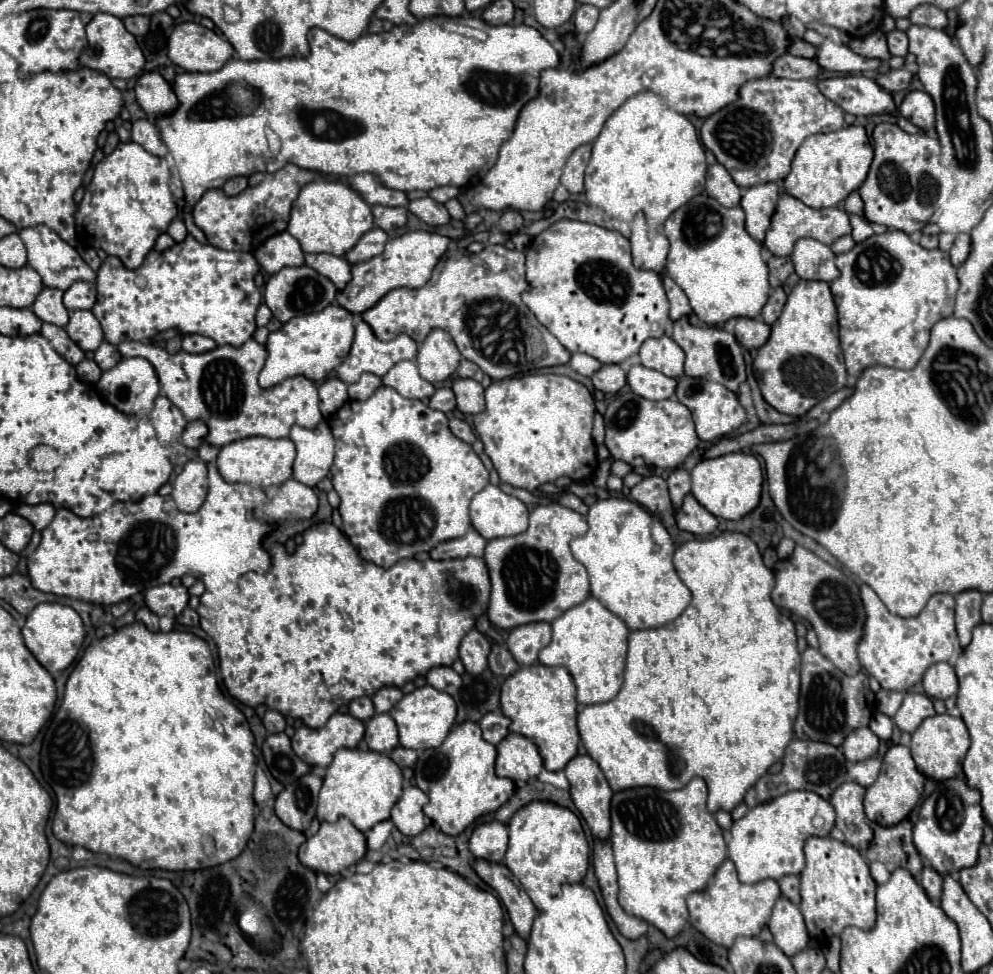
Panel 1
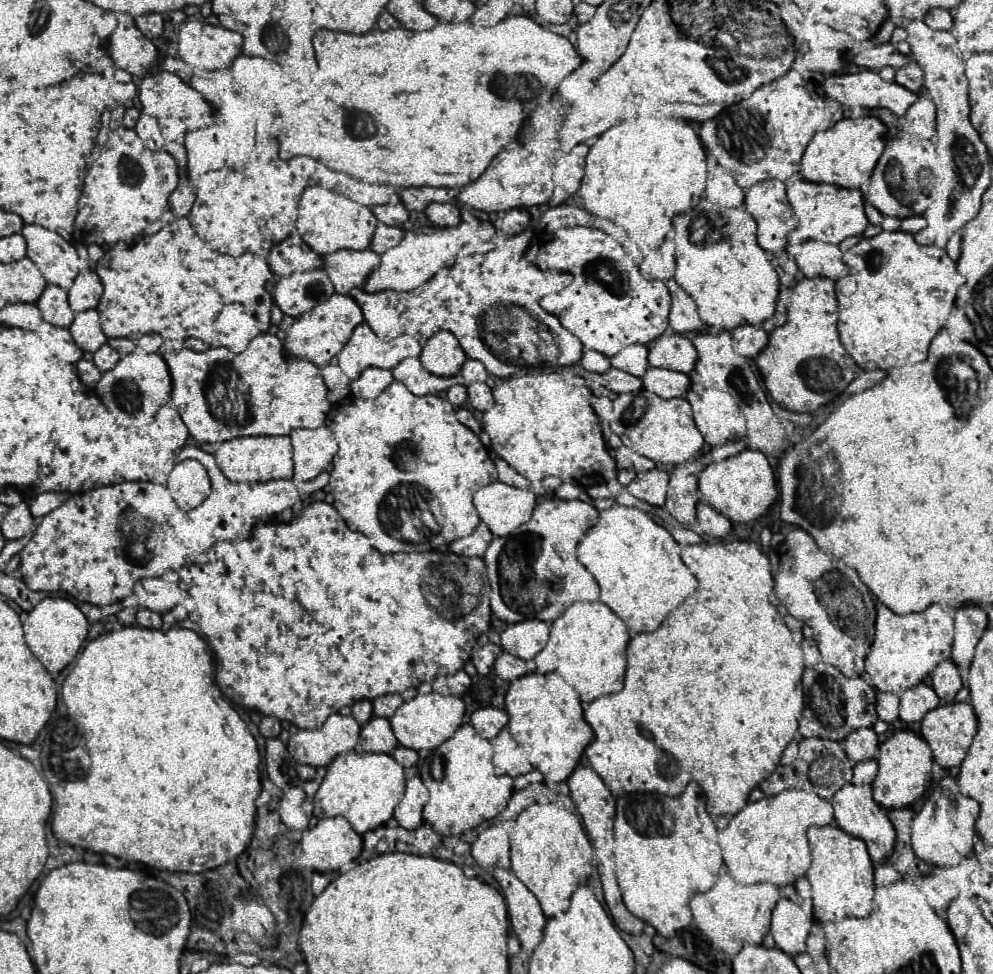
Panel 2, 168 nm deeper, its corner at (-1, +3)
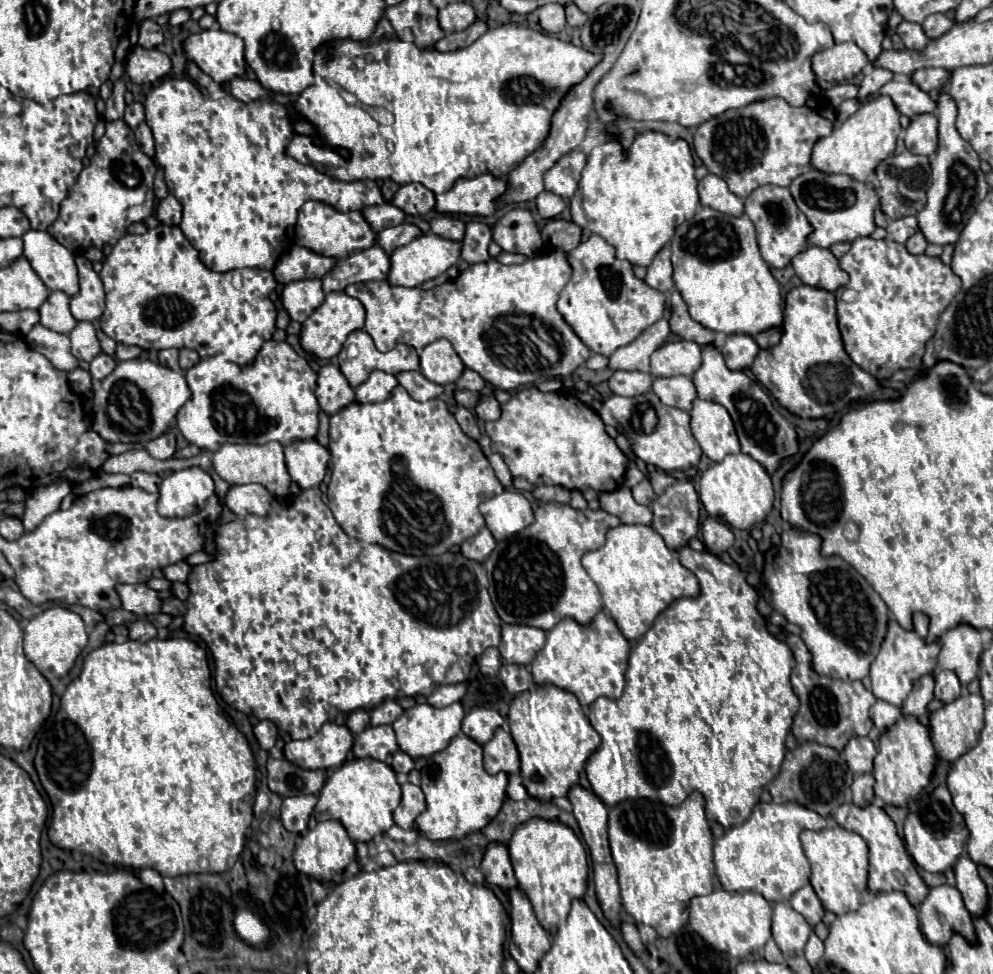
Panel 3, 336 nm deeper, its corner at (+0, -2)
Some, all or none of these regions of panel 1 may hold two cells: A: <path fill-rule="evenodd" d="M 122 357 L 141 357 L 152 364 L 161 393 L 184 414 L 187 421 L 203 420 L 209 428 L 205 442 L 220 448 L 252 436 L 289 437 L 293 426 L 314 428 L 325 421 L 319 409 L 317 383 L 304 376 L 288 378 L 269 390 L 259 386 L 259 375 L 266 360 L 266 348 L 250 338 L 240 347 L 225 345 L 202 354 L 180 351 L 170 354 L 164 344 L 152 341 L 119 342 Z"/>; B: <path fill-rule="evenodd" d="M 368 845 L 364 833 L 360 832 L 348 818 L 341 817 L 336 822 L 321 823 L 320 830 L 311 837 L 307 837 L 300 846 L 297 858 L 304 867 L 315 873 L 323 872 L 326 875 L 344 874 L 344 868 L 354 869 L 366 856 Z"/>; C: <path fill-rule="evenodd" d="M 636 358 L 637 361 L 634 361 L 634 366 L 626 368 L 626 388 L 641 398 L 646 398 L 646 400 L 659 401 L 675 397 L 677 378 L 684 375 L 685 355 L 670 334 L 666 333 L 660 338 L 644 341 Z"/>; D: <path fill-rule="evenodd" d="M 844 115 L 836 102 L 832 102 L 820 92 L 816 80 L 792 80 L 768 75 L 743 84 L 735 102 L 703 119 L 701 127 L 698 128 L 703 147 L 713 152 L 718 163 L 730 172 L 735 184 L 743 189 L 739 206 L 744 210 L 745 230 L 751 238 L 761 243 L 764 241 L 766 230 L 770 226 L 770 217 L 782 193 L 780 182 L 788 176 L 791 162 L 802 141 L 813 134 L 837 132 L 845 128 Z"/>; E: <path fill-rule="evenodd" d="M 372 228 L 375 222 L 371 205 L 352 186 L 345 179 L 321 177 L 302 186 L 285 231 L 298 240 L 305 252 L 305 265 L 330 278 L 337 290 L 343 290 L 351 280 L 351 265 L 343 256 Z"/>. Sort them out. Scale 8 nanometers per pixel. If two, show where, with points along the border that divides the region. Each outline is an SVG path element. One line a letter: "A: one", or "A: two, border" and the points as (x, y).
A: one
B: one
C: two, border (637, 361), (657, 370), (676, 379)
D: two, border (779, 182), (757, 183), (743, 189)
E: two, border (305, 253), (327, 252), (342, 257)

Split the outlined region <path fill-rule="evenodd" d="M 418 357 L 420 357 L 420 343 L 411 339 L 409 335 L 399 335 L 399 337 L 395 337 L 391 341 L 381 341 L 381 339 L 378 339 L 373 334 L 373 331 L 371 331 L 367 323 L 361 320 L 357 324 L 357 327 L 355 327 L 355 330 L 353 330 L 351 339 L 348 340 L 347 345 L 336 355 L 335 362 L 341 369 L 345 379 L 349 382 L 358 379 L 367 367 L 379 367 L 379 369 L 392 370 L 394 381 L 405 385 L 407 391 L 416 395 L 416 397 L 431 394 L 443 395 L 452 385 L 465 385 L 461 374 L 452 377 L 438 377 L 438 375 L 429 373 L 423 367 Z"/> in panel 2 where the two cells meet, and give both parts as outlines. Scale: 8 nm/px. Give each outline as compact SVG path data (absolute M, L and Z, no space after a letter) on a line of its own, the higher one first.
M361 320L357 324L355 330L351 334L351 339L348 340L347 345L339 351L336 355L336 365L341 369L343 376L349 382L353 382L354 379L358 379L361 373L367 369L367 367L379 367L379 369L395 369L402 359L418 358L420 357L420 343L411 339L409 335L399 335L391 341L381 341L373 334L371 328L368 327L365 321Z
M419 358L402 359L392 372L394 381L405 385L407 391L416 397L431 394L443 395L452 385L465 385L461 374L438 377L429 373Z

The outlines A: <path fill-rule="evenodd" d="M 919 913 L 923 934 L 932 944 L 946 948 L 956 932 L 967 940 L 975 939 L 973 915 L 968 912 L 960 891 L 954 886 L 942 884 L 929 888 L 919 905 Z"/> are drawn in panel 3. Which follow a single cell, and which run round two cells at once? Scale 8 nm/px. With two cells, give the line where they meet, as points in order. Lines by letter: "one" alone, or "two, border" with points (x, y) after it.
A: one

